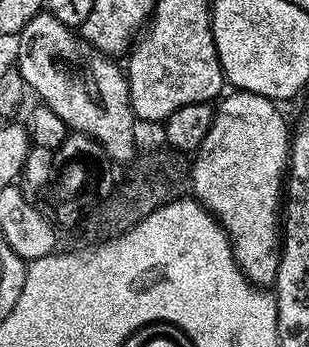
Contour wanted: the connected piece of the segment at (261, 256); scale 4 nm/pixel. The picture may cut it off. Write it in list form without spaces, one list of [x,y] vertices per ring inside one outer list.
[[[235,89],[230,93],[217,104],[212,125],[193,156],[189,186],[193,198],[230,236],[242,274],[255,285],[270,285],[278,275],[280,212],[292,131],[275,100]]]

